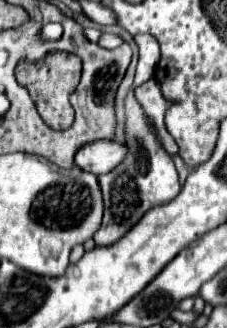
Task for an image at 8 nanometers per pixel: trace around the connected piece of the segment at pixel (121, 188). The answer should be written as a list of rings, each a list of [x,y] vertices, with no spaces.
[[[157,62],[137,66],[135,82],[133,82],[133,86],[131,86],[131,90],[127,92],[127,98],[125,98],[125,146],[127,146],[127,156],[109,174],[99,176],[99,186],[101,186],[103,200],[105,200],[105,216],[103,216],[101,228],[93,236],[97,246],[109,246],[109,244],[117,242],[129,228],[133,228],[139,222],[139,218],[147,210],[173,200],[181,190],[175,164],[173,164],[171,156],[167,154],[167,150],[161,146],[161,140],[159,140],[155,128],[149,124],[143,108],[139,108],[139,102],[135,100],[135,94],[133,94],[133,90],[137,86],[141,86],[143,82],[153,78],[155,66],[157,66]]]

